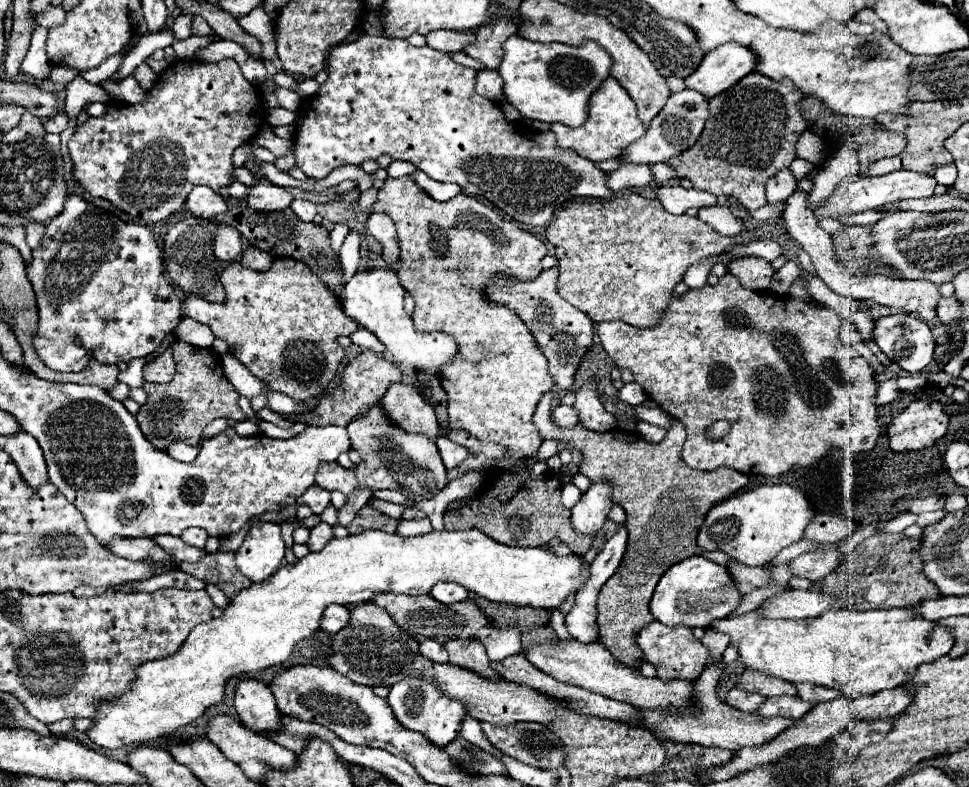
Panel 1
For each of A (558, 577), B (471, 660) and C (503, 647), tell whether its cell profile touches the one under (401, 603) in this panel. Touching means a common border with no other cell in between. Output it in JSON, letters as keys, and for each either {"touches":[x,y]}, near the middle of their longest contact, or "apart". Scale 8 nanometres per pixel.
{"A":{"touches":[399,593]},"B":{"touches":[458,638]},"C":{"touches":[480,629]}}

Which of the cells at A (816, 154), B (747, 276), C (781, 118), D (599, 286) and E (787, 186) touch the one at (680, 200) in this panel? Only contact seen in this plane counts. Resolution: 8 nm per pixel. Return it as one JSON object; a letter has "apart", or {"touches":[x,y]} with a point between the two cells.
{"A":"apart","B":"apart","C":{"touches":[705,191]},"D":{"touches":[667,210]},"E":"apart"}

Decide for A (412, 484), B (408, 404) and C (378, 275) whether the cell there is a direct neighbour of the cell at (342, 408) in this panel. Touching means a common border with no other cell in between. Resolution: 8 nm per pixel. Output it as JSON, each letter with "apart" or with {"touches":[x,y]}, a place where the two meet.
{"A":{"touches":[364,413]},"B":{"touches":[389,385]},"C":{"touches":[393,360]}}

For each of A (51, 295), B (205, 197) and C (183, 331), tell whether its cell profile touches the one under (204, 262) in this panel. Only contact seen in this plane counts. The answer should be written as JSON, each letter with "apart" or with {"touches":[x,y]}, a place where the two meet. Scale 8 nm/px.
{"A":{"touches":[165,272]},"B":{"touches":[200,218]},"C":"apart"}

